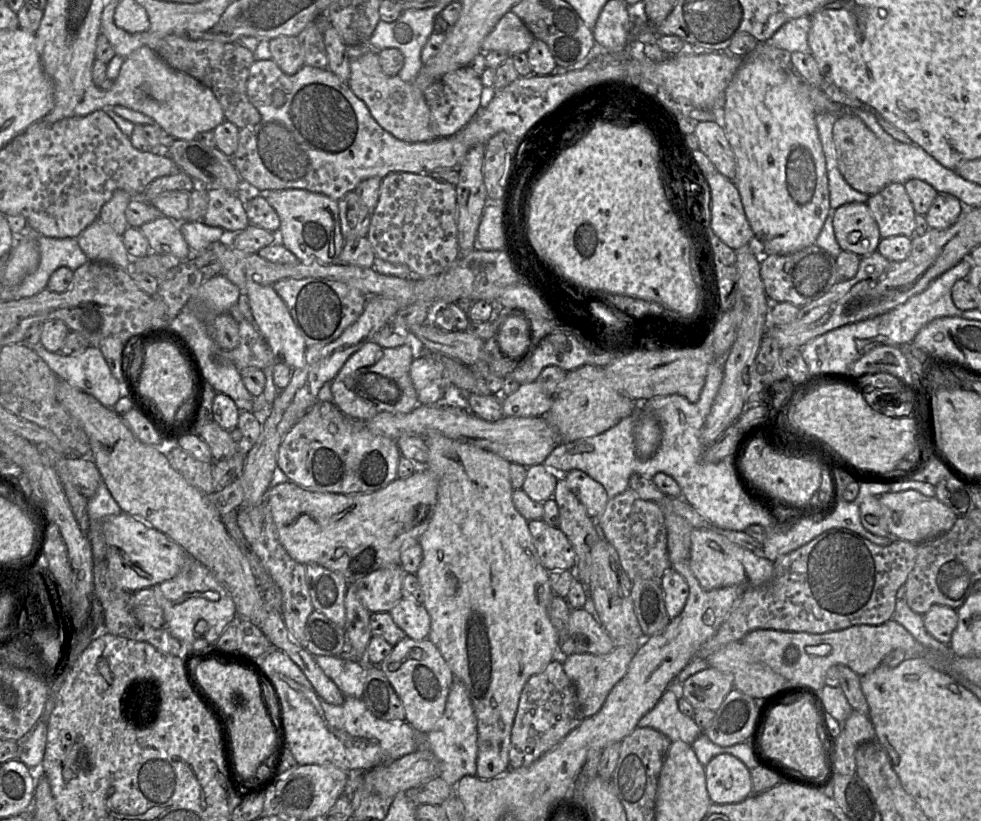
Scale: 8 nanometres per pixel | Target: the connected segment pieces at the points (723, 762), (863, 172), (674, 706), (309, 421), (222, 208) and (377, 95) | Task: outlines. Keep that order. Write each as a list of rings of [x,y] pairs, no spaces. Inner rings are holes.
[[[723,753],[715,756],[704,768],[711,803],[740,803],[753,793],[750,770],[738,758]]]
[[[840,115],[840,116],[838,116],[838,118],[836,119],[836,121],[833,124],[832,138],[833,138],[834,147],[836,150],[838,169],[839,169],[840,173],[842,174],[843,178],[845,179],[845,181],[854,190],[871,196],[871,195],[878,193],[882,189],[884,189],[889,183],[895,183],[895,182],[890,182],[891,163],[890,163],[889,156],[888,156],[882,142],[877,138],[877,136],[871,130],[868,129],[868,127],[858,117],[856,117],[855,115]]]
[[[667,689],[657,704],[638,722],[639,728],[652,728],[664,734],[671,742],[682,741],[691,745],[702,733],[702,730],[693,720],[693,717],[683,715],[678,708],[677,693]]]
[[[318,400],[284,437],[277,463],[279,478],[307,490],[357,495],[381,490],[398,478],[400,457],[395,440],[373,433],[364,421],[345,416],[333,402]]]
[[[207,189],[208,206],[203,222],[237,233],[250,225],[243,202],[236,193],[224,189]]]
[[[374,49],[350,60],[350,77],[347,84],[366,104],[375,121],[395,138],[409,143],[444,138],[436,137],[432,131],[430,110],[423,92],[412,83],[401,80],[398,75],[386,75],[379,63],[378,52]]]

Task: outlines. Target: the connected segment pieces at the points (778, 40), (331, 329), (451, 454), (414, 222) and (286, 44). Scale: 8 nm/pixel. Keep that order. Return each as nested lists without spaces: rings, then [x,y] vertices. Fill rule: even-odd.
[[[809,16],[798,17],[785,22],[773,35],[766,41],[770,41],[776,47],[792,53],[810,52],[808,44],[808,33],[811,27]]]
[[[320,277],[282,279],[273,288],[286,304],[307,347],[336,340],[363,312],[368,296],[346,283]]]
[[[429,434],[424,438],[424,441],[429,451],[425,467],[435,473],[438,478],[438,498],[433,515],[427,529],[418,541],[423,551],[423,560],[415,573],[424,593],[423,605],[431,619],[431,628],[427,639],[438,648],[453,676],[464,684],[468,692],[477,720],[476,776],[482,780],[489,780],[504,774],[509,769],[511,730],[524,685],[530,677],[543,672],[548,664],[558,656],[559,638],[548,614],[548,608],[555,593],[550,585],[550,572],[541,564],[533,544],[528,521],[513,504],[514,489],[510,481],[510,462],[493,452],[448,438],[442,434]]]
[[[389,173],[382,178],[367,238],[375,256],[405,265],[414,277],[444,272],[460,257],[455,186],[440,183],[427,173]]]
[[[278,36],[269,40],[272,60],[288,75],[296,74],[304,65],[304,51],[296,36]]]

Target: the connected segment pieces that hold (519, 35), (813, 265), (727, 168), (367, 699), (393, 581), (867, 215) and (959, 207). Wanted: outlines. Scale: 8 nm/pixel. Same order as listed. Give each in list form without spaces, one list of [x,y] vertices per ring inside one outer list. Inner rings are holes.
[[[513,12],[503,15],[481,44],[481,53],[503,50],[508,54],[526,53],[535,37]]]
[[[816,244],[785,255],[760,255],[760,275],[771,303],[790,302],[797,307],[817,300],[839,282],[836,258]]]
[[[714,121],[699,122],[695,129],[699,149],[723,176],[734,181],[735,155],[726,138],[724,129]]]
[[[376,665],[365,666],[366,678],[361,699],[367,709],[384,721],[405,720],[405,711],[384,673]]]
[[[391,565],[388,567],[378,569],[368,574],[366,577],[362,578],[356,583],[352,584],[355,584],[356,593],[358,595],[359,600],[371,613],[390,612],[393,609],[393,607],[403,598],[402,583],[405,574],[409,573],[405,573],[401,565]]]
[[[852,202],[841,205],[832,211],[832,222],[835,239],[842,250],[859,257],[877,250],[881,236],[866,203]],[[852,232],[859,234],[858,240],[853,244],[847,241]]]
[[[938,193],[925,214],[925,219],[929,228],[942,230],[953,225],[964,210],[964,205],[955,196]]]

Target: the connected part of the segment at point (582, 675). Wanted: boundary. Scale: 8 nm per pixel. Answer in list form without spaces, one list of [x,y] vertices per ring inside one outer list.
[[[642,643],[616,645],[605,655],[573,654],[563,658],[565,674],[575,686],[578,707],[583,718],[595,715],[603,706],[612,688],[625,676],[629,664]]]

